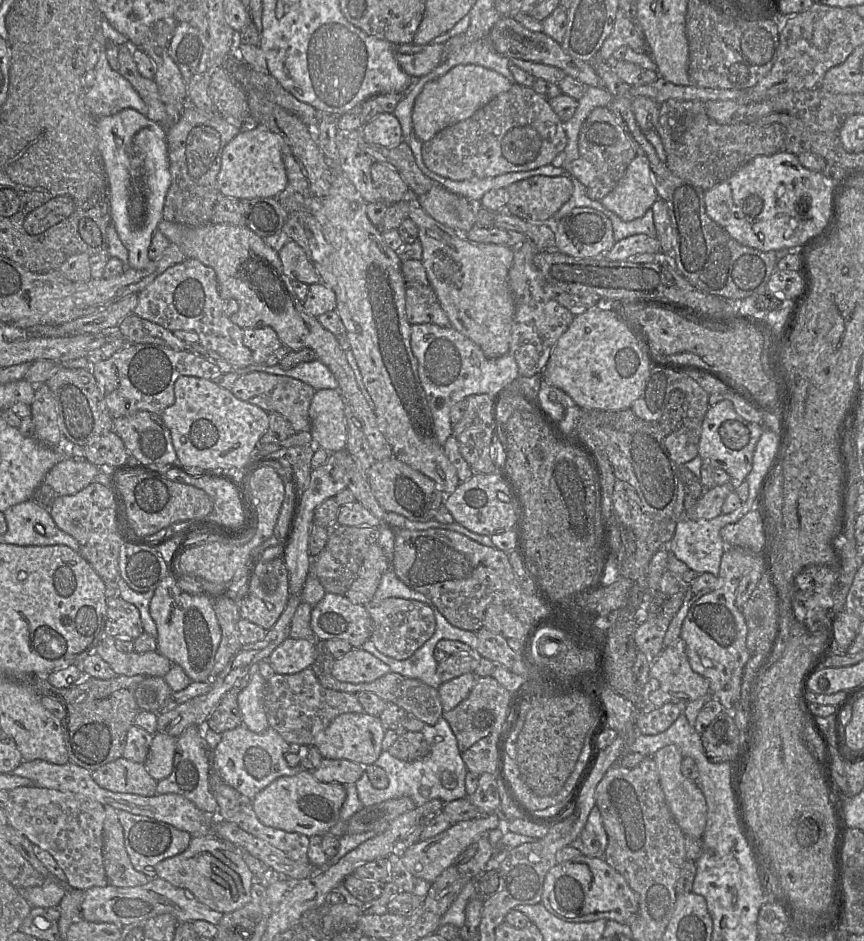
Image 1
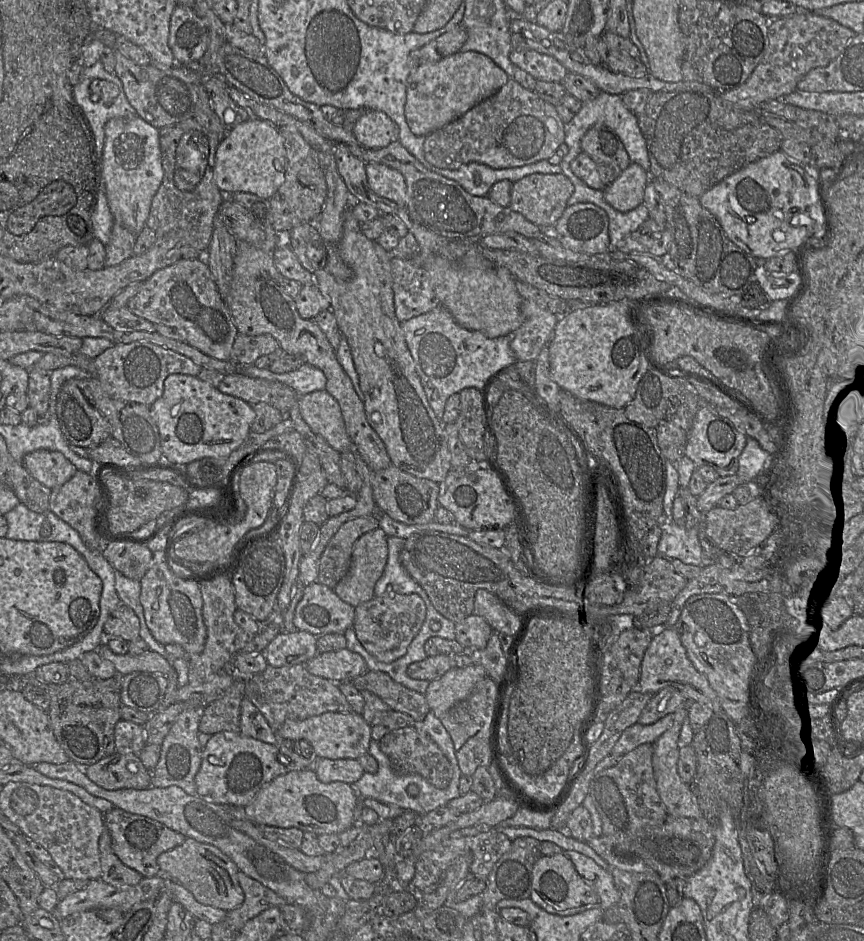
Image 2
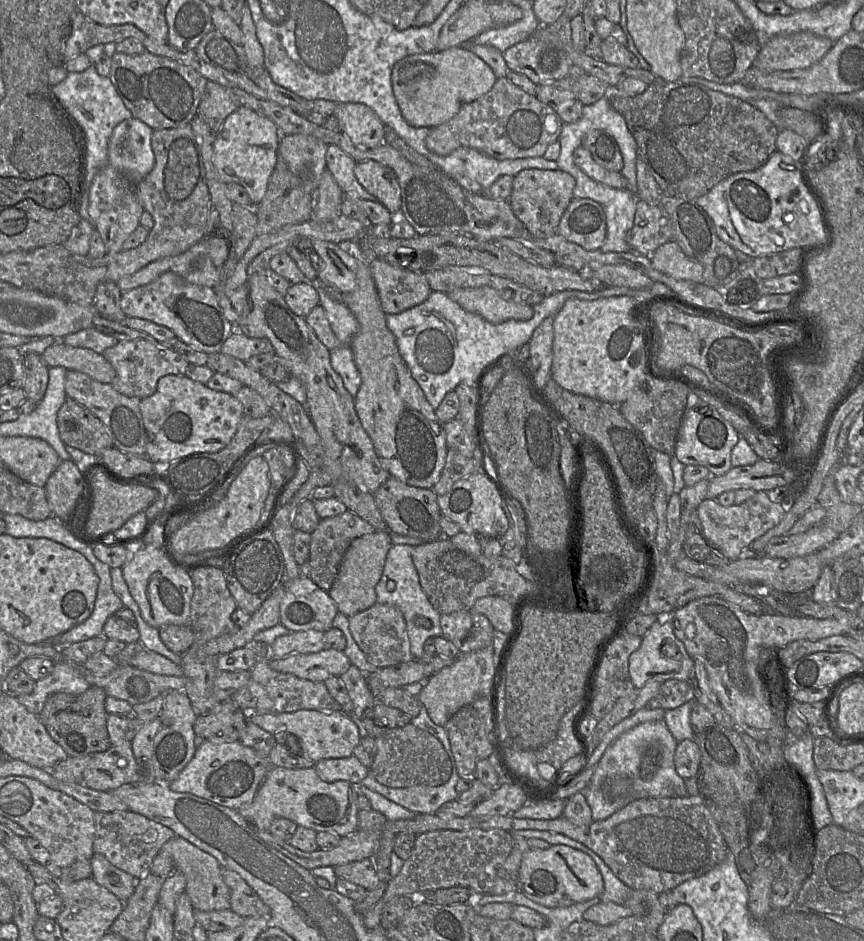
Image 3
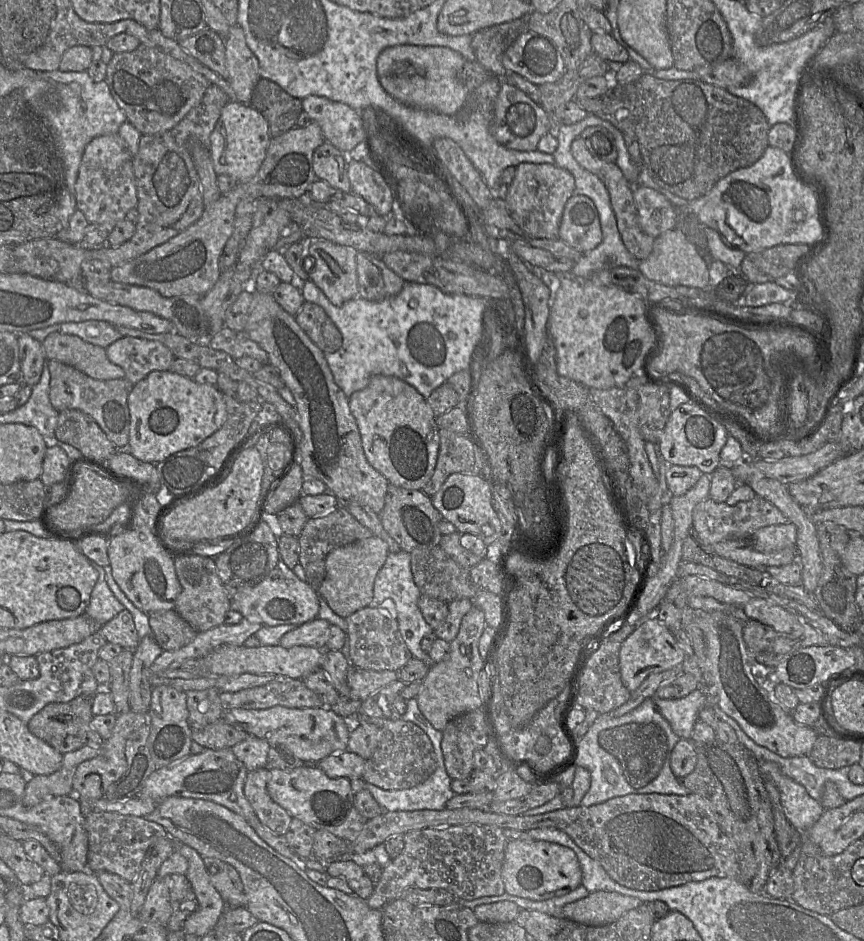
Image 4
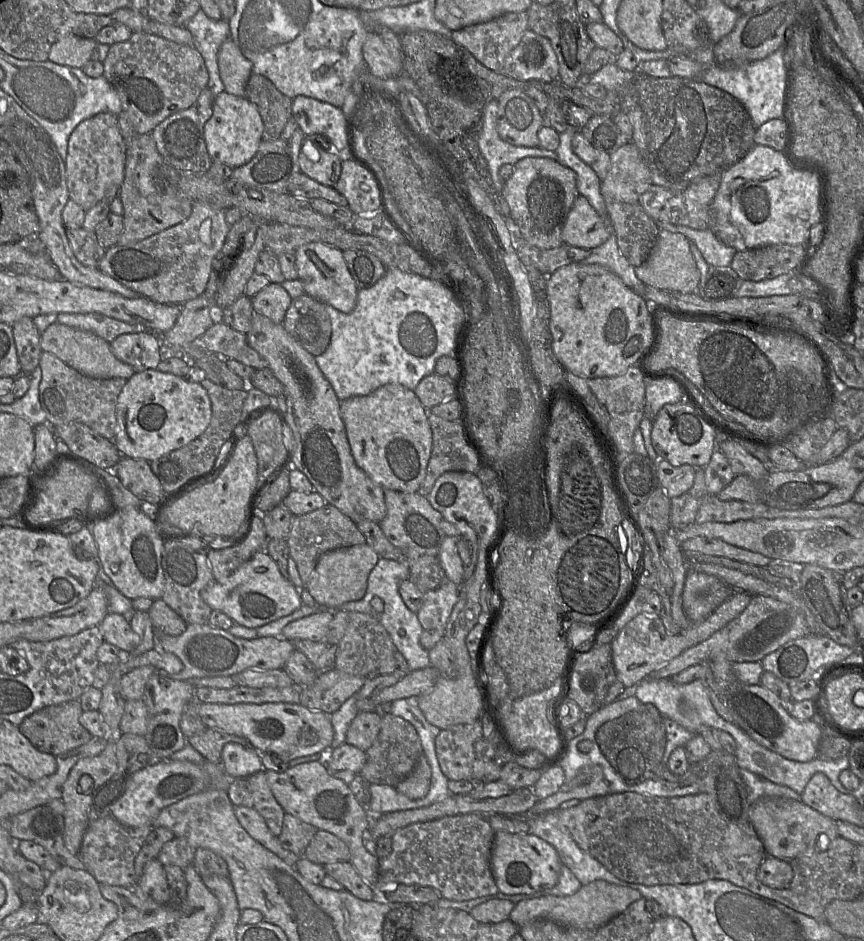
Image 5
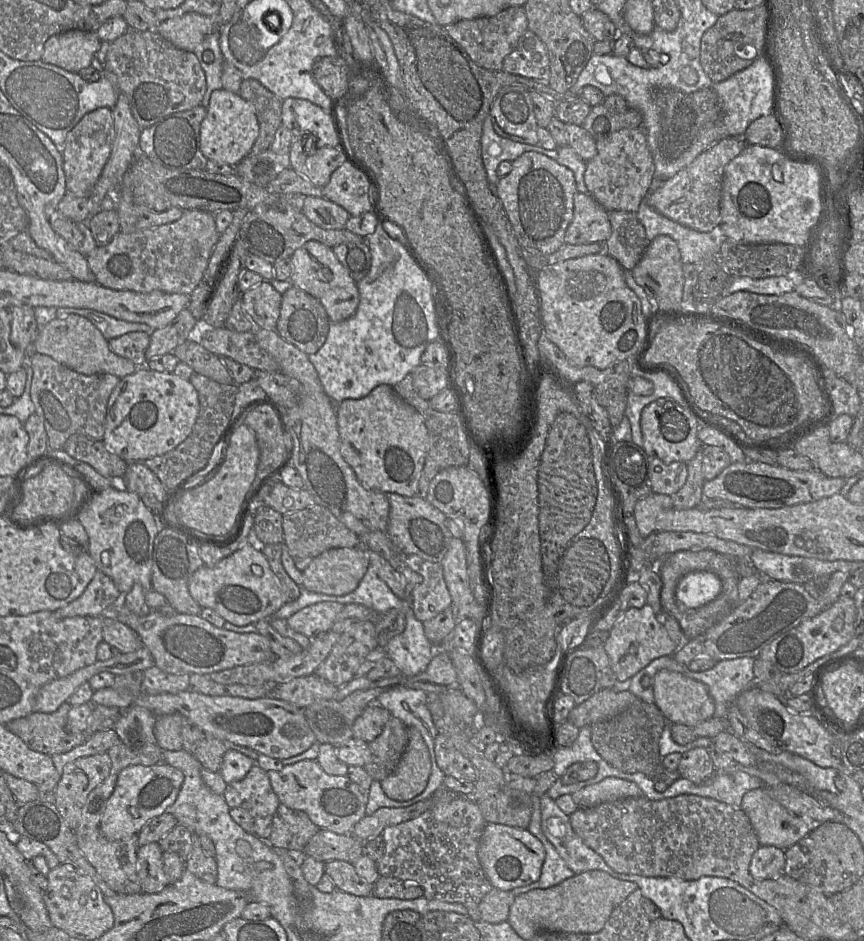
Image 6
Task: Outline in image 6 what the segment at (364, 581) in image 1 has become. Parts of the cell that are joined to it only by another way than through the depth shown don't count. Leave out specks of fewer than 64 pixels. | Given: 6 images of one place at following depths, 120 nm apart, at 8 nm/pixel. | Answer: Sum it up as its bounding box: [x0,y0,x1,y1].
[302,546,368,596]

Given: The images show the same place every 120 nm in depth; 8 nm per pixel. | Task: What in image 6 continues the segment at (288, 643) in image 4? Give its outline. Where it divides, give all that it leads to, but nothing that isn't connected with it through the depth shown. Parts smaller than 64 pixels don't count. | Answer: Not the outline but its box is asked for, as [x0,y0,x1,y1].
[287,602,344,638]

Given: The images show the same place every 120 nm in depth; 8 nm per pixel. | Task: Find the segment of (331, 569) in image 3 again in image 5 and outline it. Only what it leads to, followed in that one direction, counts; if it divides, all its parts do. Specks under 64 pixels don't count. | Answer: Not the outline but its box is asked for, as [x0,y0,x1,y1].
[286,504,365,588]

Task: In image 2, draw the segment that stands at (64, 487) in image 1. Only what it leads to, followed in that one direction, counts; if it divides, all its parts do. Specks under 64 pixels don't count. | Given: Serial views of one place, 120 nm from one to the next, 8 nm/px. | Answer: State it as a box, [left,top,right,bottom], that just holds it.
[22,449,78,489]

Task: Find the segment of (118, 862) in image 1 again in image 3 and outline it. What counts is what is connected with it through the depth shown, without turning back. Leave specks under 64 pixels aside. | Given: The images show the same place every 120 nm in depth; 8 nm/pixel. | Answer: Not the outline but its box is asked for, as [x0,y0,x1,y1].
[90,853,138,903]

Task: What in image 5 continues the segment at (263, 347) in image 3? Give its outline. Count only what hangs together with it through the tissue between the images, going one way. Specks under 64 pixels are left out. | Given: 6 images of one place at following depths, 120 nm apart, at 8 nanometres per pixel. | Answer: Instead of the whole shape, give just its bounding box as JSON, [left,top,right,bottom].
[201,321,269,370]

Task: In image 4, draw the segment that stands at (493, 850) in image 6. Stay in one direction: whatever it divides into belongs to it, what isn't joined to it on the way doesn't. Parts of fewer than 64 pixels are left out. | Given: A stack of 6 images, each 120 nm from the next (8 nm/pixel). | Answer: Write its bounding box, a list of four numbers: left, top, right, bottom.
[502,840,582,901]

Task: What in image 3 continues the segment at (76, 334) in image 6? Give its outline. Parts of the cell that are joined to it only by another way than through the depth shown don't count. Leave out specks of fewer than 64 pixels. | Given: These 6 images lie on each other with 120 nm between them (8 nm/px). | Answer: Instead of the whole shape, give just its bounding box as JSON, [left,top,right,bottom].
[42,342,116,384]

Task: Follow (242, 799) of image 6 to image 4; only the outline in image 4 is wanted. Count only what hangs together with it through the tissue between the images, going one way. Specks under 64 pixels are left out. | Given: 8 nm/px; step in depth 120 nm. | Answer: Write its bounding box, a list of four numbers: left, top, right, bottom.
[244,767,292,836]

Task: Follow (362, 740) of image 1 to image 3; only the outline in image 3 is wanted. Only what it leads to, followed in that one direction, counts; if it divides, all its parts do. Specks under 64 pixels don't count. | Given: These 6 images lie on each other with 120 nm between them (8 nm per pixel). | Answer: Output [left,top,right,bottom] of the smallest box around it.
[246,709,361,763]

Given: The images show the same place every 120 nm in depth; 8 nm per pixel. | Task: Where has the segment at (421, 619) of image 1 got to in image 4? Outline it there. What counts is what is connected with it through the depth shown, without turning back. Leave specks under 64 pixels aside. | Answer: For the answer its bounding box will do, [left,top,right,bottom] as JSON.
[346,607,413,671]

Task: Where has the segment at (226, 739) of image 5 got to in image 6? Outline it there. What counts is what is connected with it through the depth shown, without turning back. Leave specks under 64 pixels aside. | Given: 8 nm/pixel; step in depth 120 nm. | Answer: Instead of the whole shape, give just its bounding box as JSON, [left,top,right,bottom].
[193,735,259,772]

